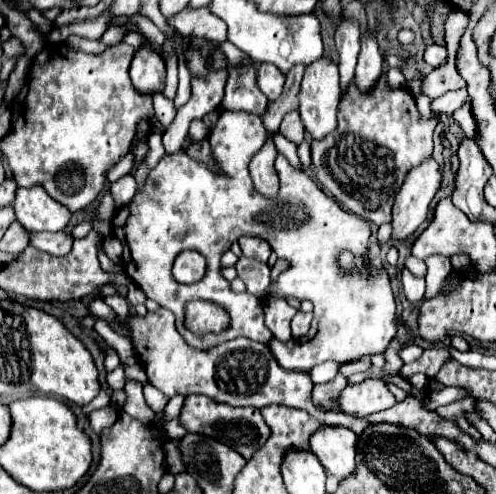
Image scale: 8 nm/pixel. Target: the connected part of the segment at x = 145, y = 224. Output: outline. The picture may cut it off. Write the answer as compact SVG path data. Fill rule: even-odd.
M239 110L239 112L223 112L221 116L219 116L219 120L217 120L217 124L213 126L213 130L209 132L209 136L207 136L207 142L211 144L211 154L213 154L213 158L215 158L215 164L217 164L217 168L219 168L219 172L213 172L207 164L203 164L203 162L197 162L197 160L193 160L193 158L189 158L185 152L173 152L173 154L165 154L159 162L157 162L157 166L155 168L151 168L149 170L149 174L147 174L147 180L145 180L145 184L143 184L143 188L141 190L137 190L135 192L135 196L131 198L131 202L125 206L125 208L121 208L119 212L117 212L117 216L113 218L113 230L119 230L121 232L121 242L123 242L123 268L125 268L125 272L127 272L127 276L145 292L145 296L147 298L151 298L151 300L155 300L159 306L163 306L163 308L167 308L167 310L171 310L173 314L175 314L175 328L177 328L177 332L187 340L187 344L191 344L193 348L199 348L199 350L207 350L207 348L213 348L213 346L217 346L217 344L221 344L221 342L225 342L225 340L233 340L233 338L239 338L239 336L245 336L245 338L249 338L249 340L255 340L255 342L267 342L267 340L271 340L271 332L263 326L263 304L255 298L255 296L249 296L249 292L233 292L231 290L231 284L229 284L229 280L225 280L223 278L223 274L221 274L221 256L223 256L223 252L227 252L229 248L231 248L231 244L233 242L239 240L242 236L242 228L243 232L247 232L247 236L261 236L261 238L265 238L269 244L271 244L271 248L273 248L273 252L281 258L281 260L289 260L291 262L291 268L289 270L283 270L281 274L279 274L277 278L277 282L275 284L271 284L267 289L267 296L275 296L277 298L289 298L294 297L299 299L300 301L309 300L313 306L315 306L315 310L313 310L313 322L311 322L310 329L305 336L301 336L301 338L291 338L289 342L279 342L277 338L273 338L267 346L269 346L269 350L271 350L271 354L273 354L273 358L277 360L277 364L281 366L281 368L285 368L285 370L291 370L291 372L311 372L313 370L313 366L317 366L317 364L321 364L321 362L327 362L327 360L333 360L333 362L339 362L339 364L343 364L343 362L355 362L355 360L359 360L359 358L363 358L363 356L373 356L373 354L383 354L385 350L387 350L387 346L389 346L389 342L395 338L395 334L397 334L397 320L395 320L395 298L393 298L393 290L391 290L391 284L389 284L389 276L387 276L387 270L381 266L381 268L371 268L371 264L363 258L365 256L365 252L367 252L367 244L369 244L369 236L371 236L371 228L369 228L369 224L363 220L363 218L359 218L359 216L355 216L355 214L349 214L349 212L345 212L331 196L327 196L303 170L297 170L297 168L293 168L291 164L289 164L289 160L283 156L283 154L279 154L277 156L277 160L275 160L275 172L277 172L277 176L279 176L279 196L277 198L265 198L263 194L259 194L257 190L255 190L255 186L253 186L253 182L251 182L251 176L249 176L249 162L251 162L251 158L261 150L261 146L265 144L265 138L267 138L267 130L265 130L265 126L263 126L263 122L261 122L261 118L257 116L257 114L251 114L251 112L243 112L243 110ZM343 250L349 250L353 256L355 256L355 268L353 270L343 270L343 268L339 268L339 262L337 262L337 258L339 258L339 254L343 252ZM185 306L187 306L187 326L195 332L195 334L203 334L203 332L219 332L219 334L213 334L213 342L201 342L201 338L199 336L195 336L187 326L185 326Z

